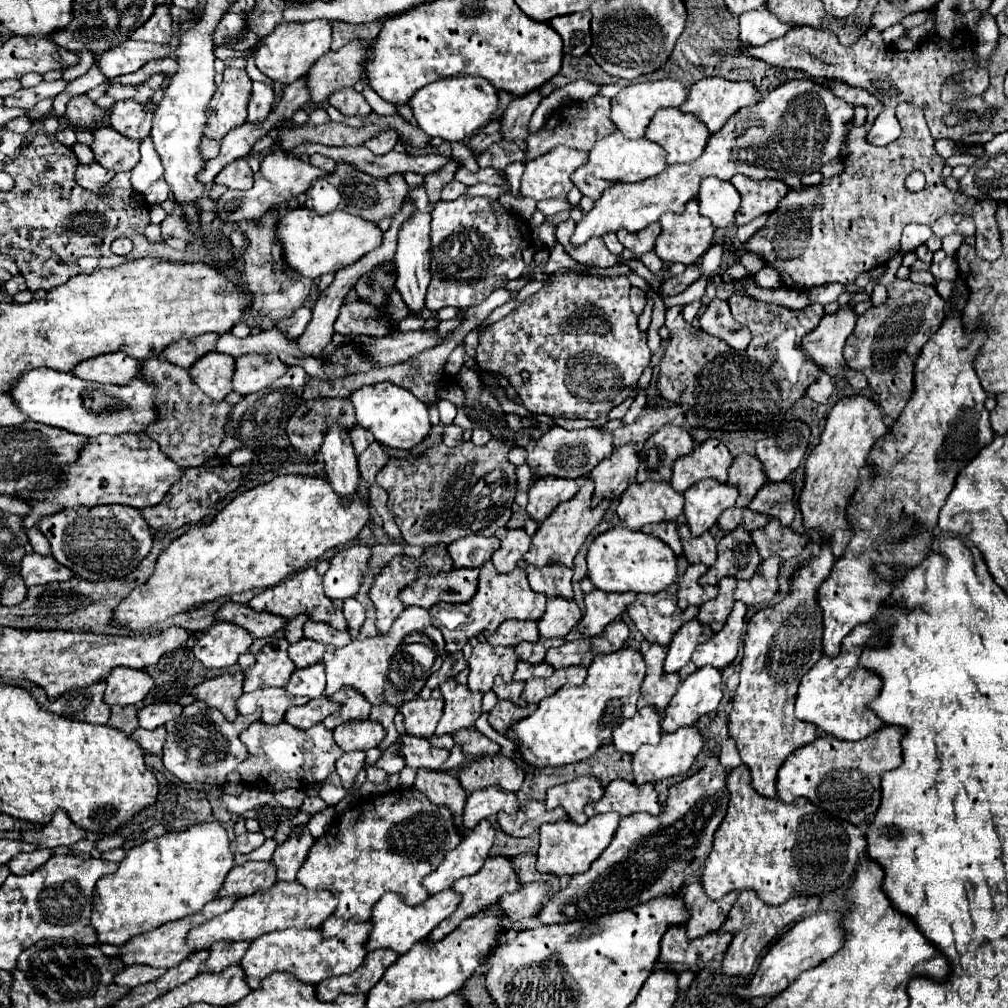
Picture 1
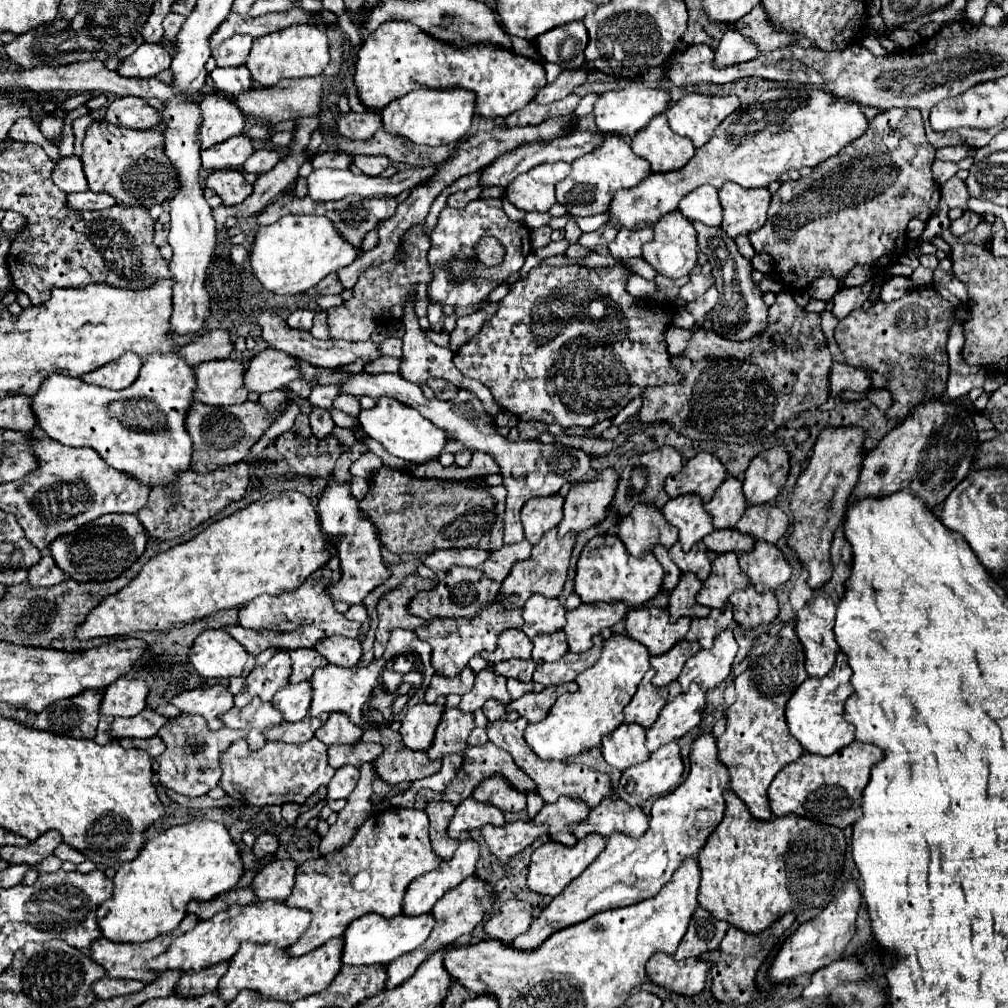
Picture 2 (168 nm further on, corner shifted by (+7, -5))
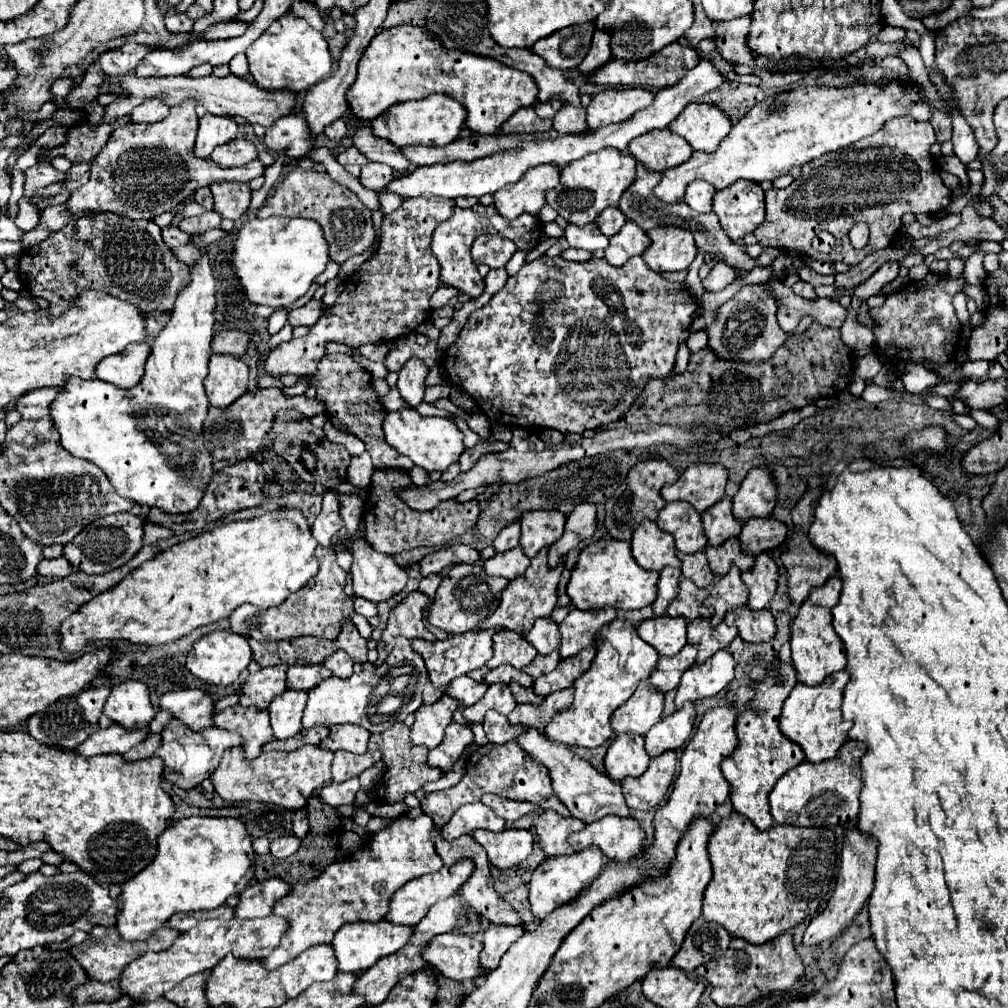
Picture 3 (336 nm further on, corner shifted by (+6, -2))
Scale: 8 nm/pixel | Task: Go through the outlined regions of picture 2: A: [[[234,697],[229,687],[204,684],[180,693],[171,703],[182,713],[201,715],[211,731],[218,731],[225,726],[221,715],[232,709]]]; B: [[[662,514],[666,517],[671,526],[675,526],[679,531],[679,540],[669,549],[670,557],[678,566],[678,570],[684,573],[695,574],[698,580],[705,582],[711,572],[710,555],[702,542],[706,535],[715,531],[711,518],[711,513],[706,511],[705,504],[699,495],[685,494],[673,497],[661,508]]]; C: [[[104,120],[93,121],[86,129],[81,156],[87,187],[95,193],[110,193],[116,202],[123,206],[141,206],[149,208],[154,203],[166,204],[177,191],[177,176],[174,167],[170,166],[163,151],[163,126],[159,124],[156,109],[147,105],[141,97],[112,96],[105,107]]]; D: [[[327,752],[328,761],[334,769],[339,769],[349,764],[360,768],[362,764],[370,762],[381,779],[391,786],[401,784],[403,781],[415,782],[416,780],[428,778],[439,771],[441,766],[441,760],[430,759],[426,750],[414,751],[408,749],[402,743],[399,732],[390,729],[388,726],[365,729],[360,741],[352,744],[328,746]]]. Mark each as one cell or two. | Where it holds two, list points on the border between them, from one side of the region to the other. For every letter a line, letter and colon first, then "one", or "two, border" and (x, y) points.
A: one
B: two, border (679, 540), (684, 550), (688, 550), (696, 542), (701, 541)
C: two, border (103, 120), (117, 126), (139, 130), (148, 129), (159, 124)
D: two, border (361, 740), (375, 741), (382, 748), (373, 763)

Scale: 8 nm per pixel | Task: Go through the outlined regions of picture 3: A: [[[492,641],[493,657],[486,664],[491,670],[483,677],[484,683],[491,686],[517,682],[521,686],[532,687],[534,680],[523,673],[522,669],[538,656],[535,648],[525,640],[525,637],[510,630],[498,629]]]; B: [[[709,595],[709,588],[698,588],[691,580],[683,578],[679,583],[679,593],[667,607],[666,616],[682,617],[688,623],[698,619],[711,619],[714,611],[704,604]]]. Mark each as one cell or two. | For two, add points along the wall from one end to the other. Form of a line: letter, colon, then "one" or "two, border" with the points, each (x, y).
A: two, border (491, 670), (502, 663), (508, 663), (512, 667), (521, 670)
B: one

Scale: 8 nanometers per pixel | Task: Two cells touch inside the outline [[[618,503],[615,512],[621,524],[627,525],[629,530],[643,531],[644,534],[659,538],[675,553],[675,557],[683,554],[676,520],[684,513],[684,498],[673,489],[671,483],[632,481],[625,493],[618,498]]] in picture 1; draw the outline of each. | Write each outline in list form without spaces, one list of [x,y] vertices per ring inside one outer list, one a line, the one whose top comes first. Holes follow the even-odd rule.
[[[632,481],[618,498],[616,514],[629,530],[642,531],[645,525],[676,521],[684,513],[684,498],[671,483]]]
[[[676,521],[659,523],[657,525],[645,525],[644,534],[659,538],[675,553],[675,557],[683,554],[683,547],[678,536],[678,525]]]

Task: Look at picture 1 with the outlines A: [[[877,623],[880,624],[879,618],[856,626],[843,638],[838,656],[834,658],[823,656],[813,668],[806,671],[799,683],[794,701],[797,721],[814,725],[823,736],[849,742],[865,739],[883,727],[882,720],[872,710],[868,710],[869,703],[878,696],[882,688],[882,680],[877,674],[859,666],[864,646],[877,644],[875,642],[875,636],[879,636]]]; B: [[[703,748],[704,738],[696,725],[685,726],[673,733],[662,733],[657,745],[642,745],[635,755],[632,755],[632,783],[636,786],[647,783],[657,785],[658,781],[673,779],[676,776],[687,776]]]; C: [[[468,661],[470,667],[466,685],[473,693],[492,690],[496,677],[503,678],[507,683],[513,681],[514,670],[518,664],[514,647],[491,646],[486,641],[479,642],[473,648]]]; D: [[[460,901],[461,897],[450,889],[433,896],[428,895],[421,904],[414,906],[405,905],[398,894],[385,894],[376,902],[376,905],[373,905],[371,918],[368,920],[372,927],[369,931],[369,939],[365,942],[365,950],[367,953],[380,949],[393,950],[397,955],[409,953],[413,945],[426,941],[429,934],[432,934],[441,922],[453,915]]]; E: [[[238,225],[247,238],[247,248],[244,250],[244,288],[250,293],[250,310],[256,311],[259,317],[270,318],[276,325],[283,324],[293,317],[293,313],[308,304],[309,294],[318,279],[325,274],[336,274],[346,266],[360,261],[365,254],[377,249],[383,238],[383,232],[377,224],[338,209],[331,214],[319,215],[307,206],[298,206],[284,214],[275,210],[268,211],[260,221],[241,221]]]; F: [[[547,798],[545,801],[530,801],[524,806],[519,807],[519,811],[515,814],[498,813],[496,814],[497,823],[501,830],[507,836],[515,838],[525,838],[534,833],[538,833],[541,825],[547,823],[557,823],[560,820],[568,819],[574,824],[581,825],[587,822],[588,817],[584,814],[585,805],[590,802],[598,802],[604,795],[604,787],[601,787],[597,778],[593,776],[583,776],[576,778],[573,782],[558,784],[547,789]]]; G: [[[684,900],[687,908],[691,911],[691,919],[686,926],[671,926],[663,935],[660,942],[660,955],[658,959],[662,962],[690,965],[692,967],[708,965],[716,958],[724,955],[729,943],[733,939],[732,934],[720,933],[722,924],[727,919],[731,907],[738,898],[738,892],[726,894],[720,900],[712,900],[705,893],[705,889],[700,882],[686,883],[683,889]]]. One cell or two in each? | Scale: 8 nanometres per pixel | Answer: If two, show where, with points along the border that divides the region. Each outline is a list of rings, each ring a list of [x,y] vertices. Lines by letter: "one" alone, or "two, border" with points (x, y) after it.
A: one
B: one
C: one
D: one
E: two, border (281, 214), (274, 234), (280, 243), (282, 271), (289, 277), (305, 277), (315, 282)
F: two, border (544, 802), (545, 807), (549, 810), (560, 806), (564, 810), (566, 818)
G: two, border (685, 926), (685, 936), (690, 940), (703, 937), (707, 933), (718, 932)

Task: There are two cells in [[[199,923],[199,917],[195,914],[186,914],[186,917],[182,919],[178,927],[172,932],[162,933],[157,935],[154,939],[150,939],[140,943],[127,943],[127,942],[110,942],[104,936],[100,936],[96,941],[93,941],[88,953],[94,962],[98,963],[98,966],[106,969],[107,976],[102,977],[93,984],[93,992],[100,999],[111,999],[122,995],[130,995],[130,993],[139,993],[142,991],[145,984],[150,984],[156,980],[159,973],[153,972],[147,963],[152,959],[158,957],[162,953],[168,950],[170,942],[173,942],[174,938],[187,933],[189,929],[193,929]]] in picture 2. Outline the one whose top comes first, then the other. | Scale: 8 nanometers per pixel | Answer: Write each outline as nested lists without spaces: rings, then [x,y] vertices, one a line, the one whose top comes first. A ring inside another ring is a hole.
[[[186,914],[186,917],[182,919],[181,923],[178,924],[178,927],[172,932],[162,933],[161,935],[154,937],[154,939],[140,943],[110,942],[109,939],[100,936],[96,941],[93,941],[88,953],[91,959],[98,963],[98,966],[102,966],[106,969],[108,977],[112,979],[137,979],[137,981],[142,981],[144,984],[150,984],[156,980],[159,973],[153,972],[147,967],[147,963],[158,957],[158,955],[166,952],[170,946],[170,942],[173,942],[174,938],[183,935],[183,933],[187,933],[189,929],[193,929],[198,923],[198,915]]]
[[[108,976],[102,977],[93,984],[93,992],[100,999],[111,999],[130,993],[139,993],[145,984],[137,979],[112,979]]]

